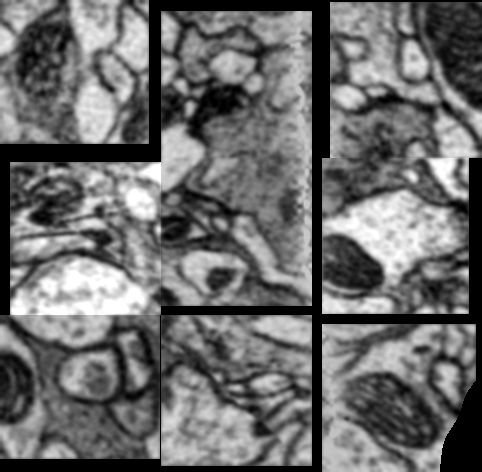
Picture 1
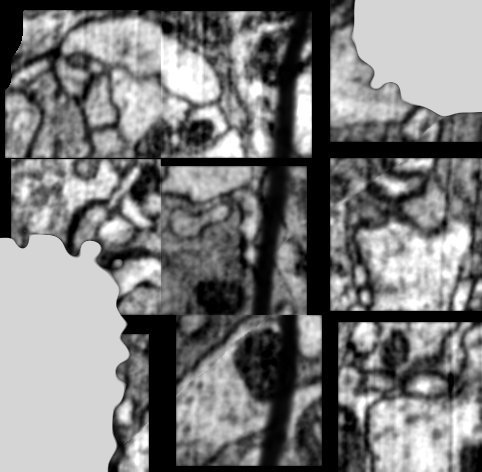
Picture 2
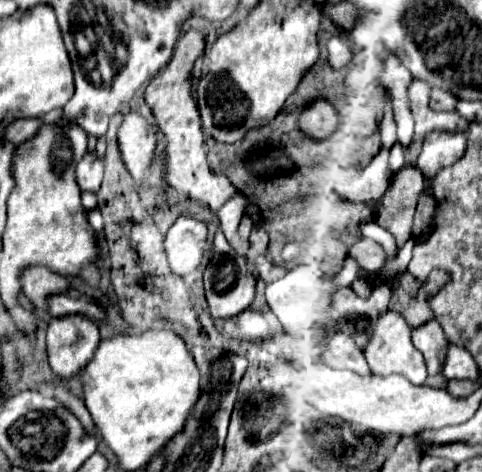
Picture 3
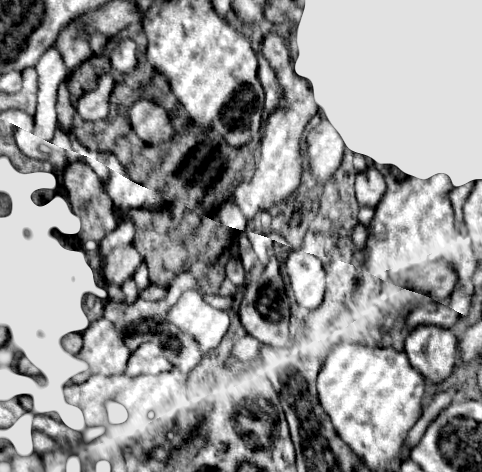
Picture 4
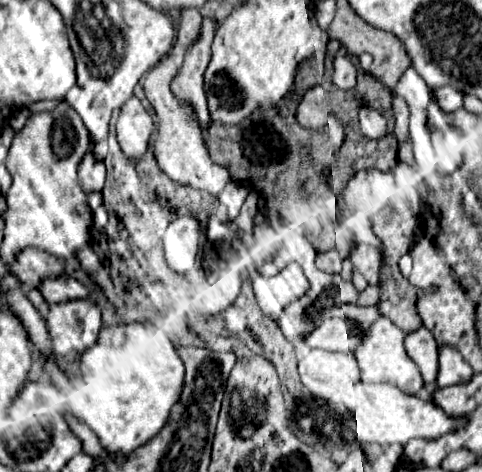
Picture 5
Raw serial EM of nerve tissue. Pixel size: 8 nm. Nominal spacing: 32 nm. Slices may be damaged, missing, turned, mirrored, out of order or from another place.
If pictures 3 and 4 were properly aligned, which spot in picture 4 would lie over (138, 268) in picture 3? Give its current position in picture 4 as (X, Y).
(350, 296)

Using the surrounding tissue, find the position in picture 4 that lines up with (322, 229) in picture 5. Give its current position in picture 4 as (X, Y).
(161, 261)

